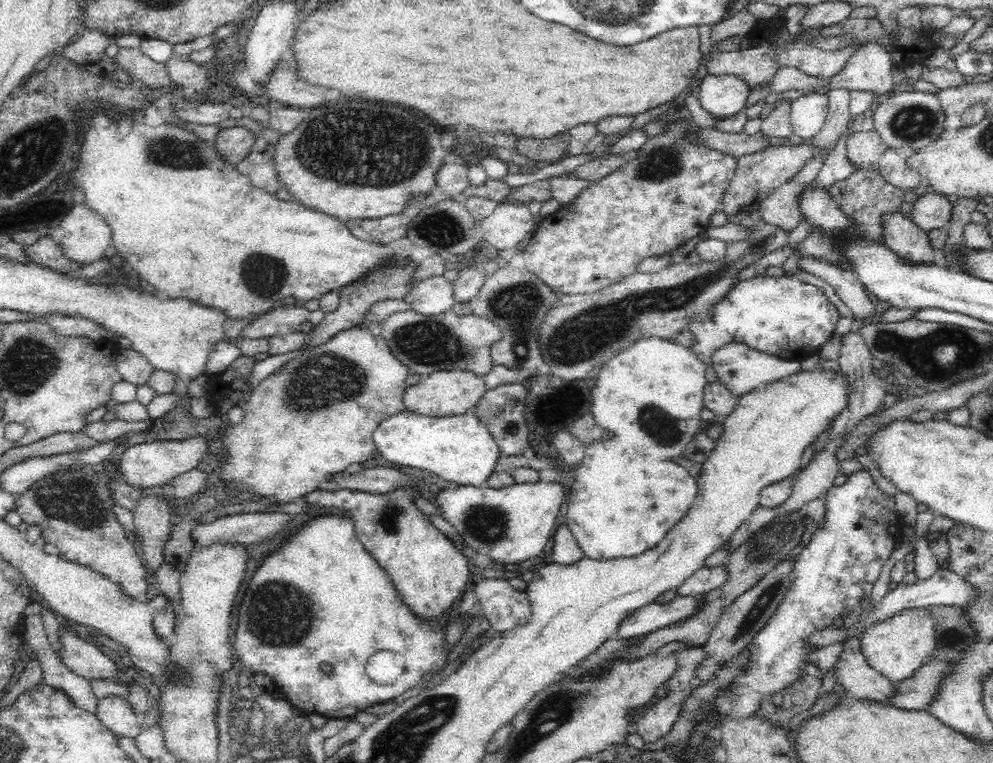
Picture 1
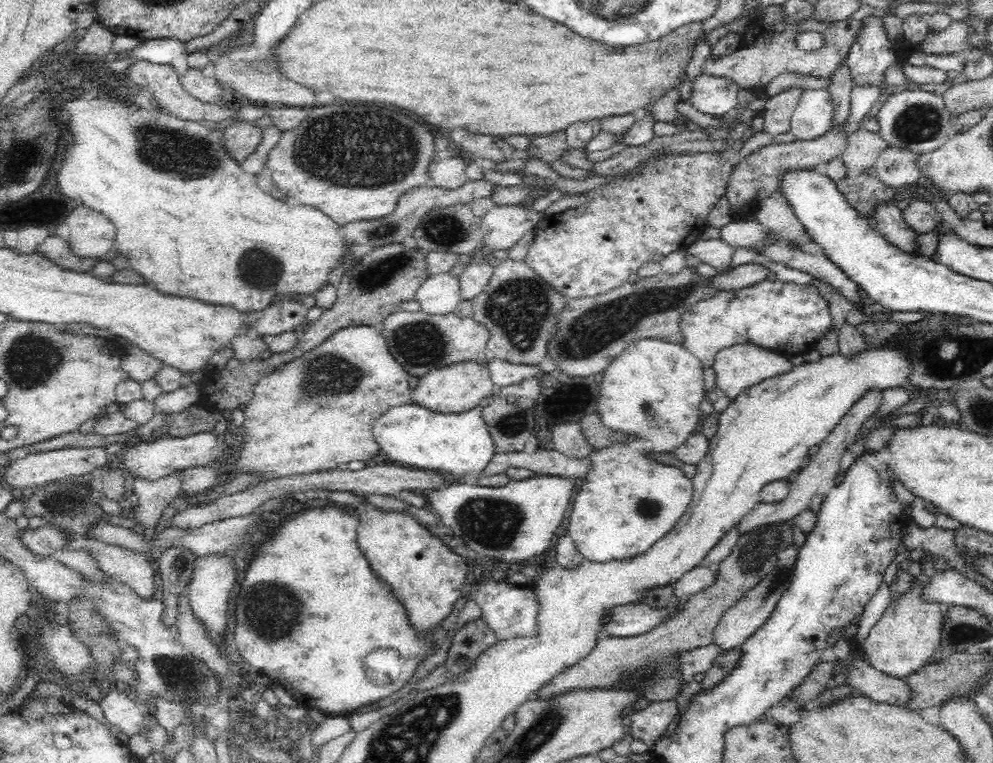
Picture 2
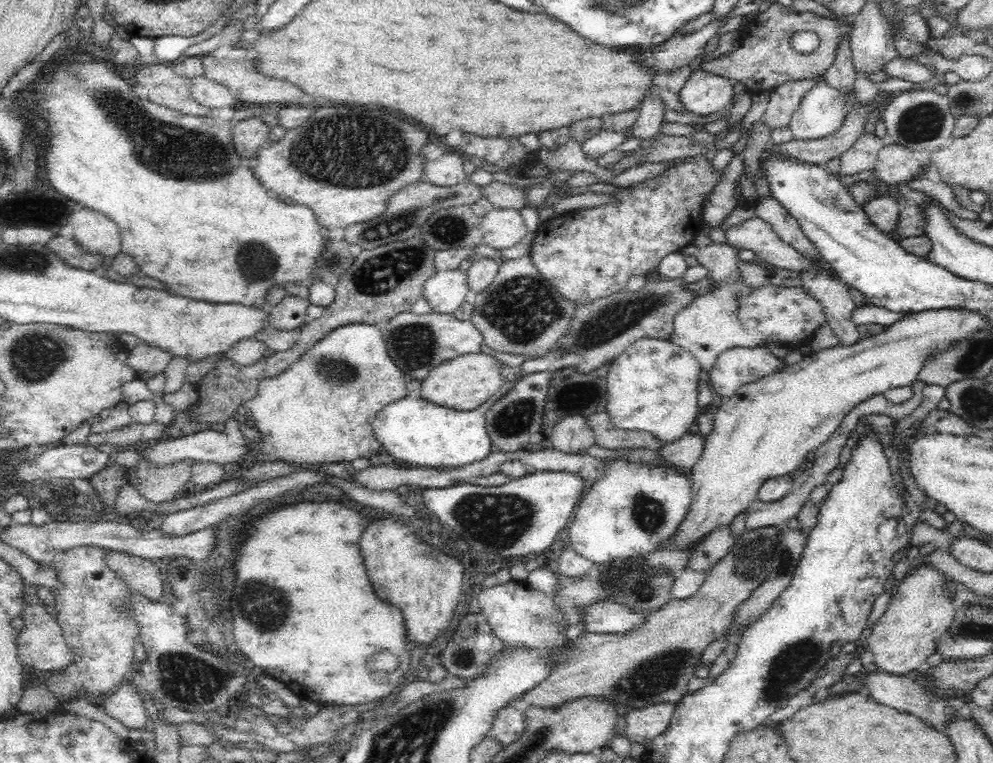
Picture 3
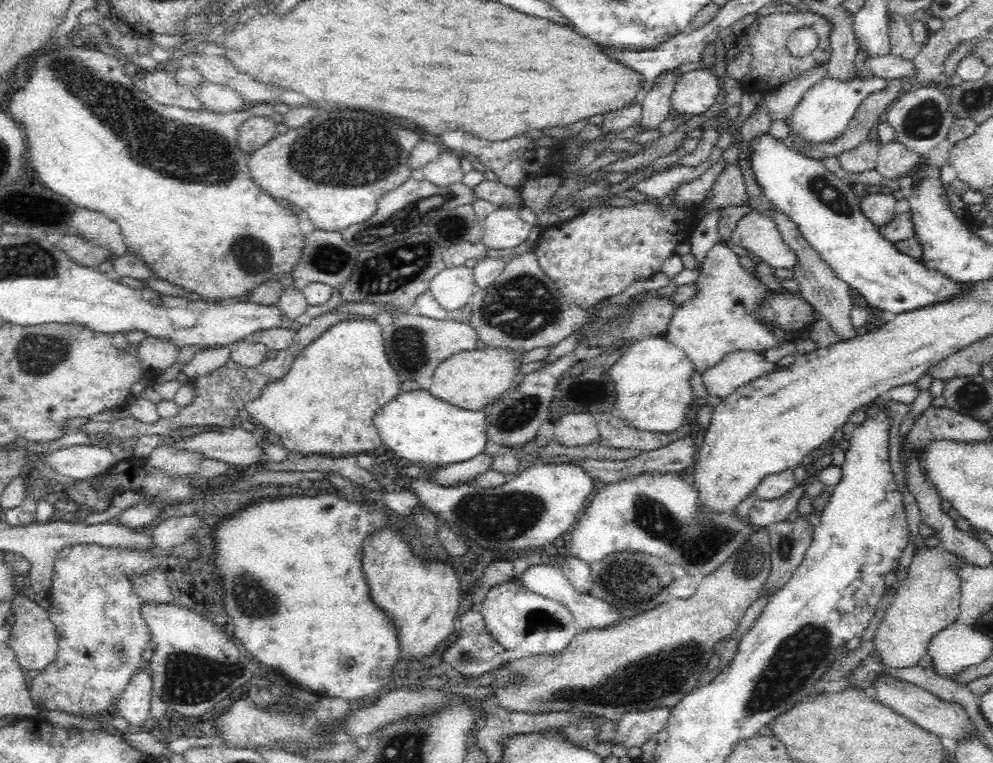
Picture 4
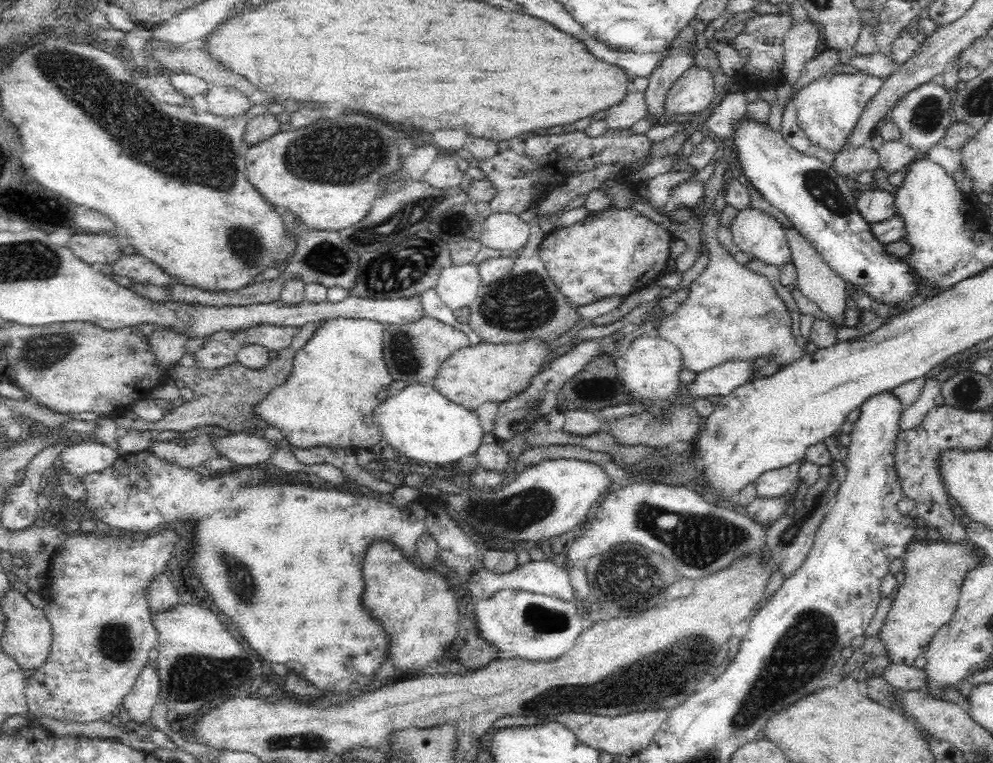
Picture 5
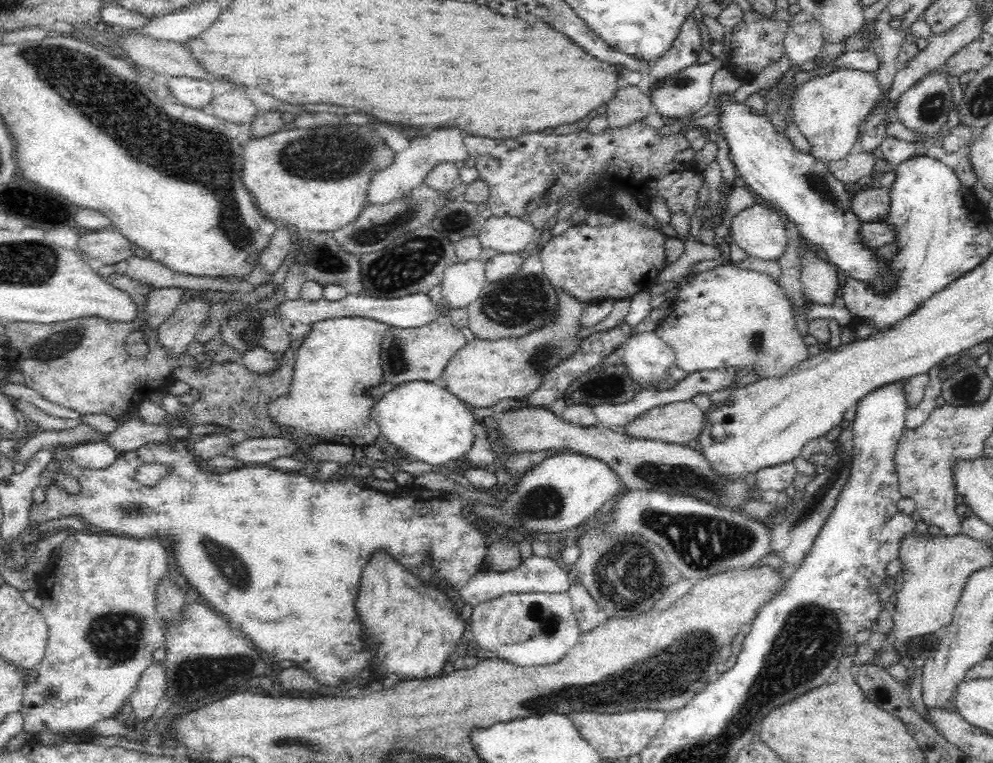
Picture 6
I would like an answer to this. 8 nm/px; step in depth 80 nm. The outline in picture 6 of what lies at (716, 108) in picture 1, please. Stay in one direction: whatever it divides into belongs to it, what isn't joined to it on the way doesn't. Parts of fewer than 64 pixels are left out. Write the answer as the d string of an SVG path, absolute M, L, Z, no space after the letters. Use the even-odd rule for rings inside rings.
M714 57L706 64L697 63L684 68L650 94L651 102L664 118L691 119L691 115L711 97L714 72L718 72L722 66L722 61Z

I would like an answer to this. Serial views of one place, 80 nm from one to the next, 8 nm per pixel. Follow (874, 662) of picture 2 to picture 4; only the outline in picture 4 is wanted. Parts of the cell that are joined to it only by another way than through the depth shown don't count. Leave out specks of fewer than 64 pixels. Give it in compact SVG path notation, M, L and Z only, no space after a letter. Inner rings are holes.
M925 545L914 551L907 576L897 583L894 602L884 611L884 617L872 638L878 658L886 669L898 671L917 666L920 658L928 655L934 636L956 622L961 600L960 579L955 573L958 565L964 564L938 546Z

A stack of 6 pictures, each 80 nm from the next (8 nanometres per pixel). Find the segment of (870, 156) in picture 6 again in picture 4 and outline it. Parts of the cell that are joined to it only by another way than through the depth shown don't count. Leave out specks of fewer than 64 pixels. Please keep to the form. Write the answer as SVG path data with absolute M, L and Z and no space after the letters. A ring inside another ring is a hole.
M868 139L843 152L837 159L842 169L848 174L860 174L866 172L866 170L875 170L880 148L883 145L881 141L872 142Z

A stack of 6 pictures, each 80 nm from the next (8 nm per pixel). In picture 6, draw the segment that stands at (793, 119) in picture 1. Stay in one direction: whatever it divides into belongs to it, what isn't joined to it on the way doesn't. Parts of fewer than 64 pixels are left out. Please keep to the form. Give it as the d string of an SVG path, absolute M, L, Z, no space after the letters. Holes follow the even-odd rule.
M846 68L829 69L802 84L794 94L793 121L809 142L810 154L825 162L846 158L880 93L875 73Z

